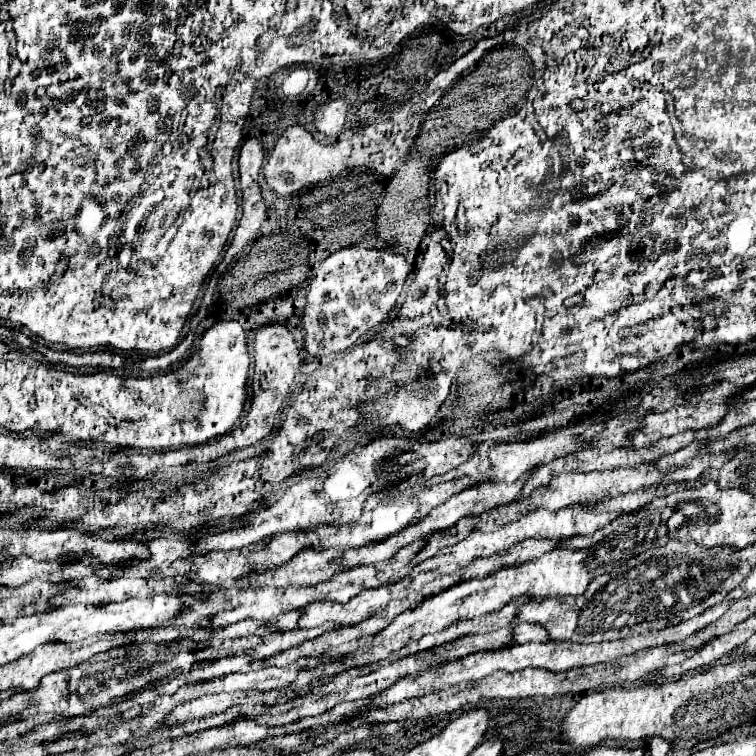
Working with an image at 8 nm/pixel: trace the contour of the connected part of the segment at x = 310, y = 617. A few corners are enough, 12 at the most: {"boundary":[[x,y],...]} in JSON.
{"boundary":[[390,586],[302,608],[296,628],[356,626],[394,598]]}

